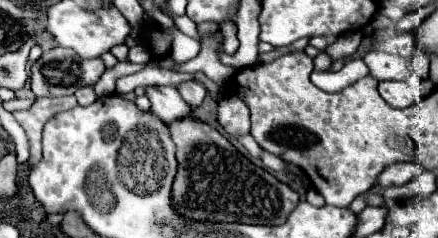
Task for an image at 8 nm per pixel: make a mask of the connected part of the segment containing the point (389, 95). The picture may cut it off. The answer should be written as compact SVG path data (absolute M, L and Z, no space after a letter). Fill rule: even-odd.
M380 82L380 96L394 108L406 108L414 104L414 94L406 82Z

